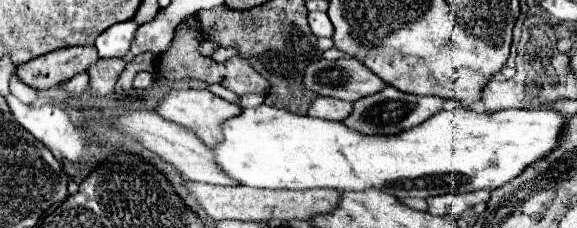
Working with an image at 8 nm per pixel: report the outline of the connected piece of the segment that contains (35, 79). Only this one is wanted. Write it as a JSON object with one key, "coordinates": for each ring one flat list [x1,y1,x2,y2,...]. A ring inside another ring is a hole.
{"coordinates":[[65,47,17,67,17,75,33,89,49,89,87,71,99,59,95,47]]}

